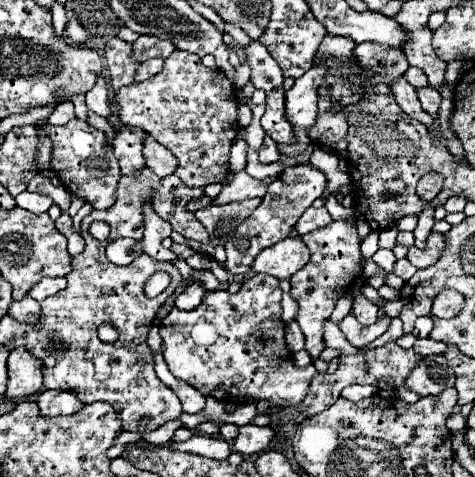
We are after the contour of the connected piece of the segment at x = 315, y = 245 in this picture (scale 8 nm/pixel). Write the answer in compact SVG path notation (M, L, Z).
M342 218L338 222L332 222L330 226L318 228L302 240L310 248L310 262L298 270L296 274L290 276L290 296L298 302L300 310L296 314L296 322L300 324L304 338L306 338L306 350L312 360L318 360L322 350L324 350L324 340L322 340L322 326L330 318L336 300L350 290L352 282L358 278L364 266L364 258L360 254L360 240L356 234L356 222L354 218Z

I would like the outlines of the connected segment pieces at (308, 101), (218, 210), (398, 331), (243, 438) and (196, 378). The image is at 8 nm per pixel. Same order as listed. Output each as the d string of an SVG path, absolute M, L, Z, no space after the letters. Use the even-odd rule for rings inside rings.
M312 66L302 78L296 78L296 84L286 92L286 110L288 110L288 122L292 122L296 142L284 146L278 144L278 150L282 156L296 158L306 152L306 146L310 144L310 138L306 136L308 126L316 122L316 100L318 100L318 86L322 84L326 66Z
M248 198L242 202L230 202L224 206L208 206L196 212L196 218L206 226L210 234L210 242L214 246L224 246L228 238L236 232L236 226L244 222L258 206L262 198Z
M394 318L392 320L392 324L388 326L388 330L380 336L380 338L376 338L374 342L370 342L370 344L366 344L366 346L362 346L360 350L370 350L370 348L378 348L378 346L382 346L382 344L388 344L388 342L396 342L400 336L402 336L404 332L402 332L402 322L398 320L398 318Z
M246 424L246 426L240 428L238 436L234 438L234 450L240 452L242 456L256 456L256 454L260 454L262 450L268 448L272 438L274 438L272 428Z
M256 274L242 284L236 294L226 290L208 292L196 310L184 312L174 308L160 324L160 336L164 342L164 358L170 372L200 390L204 396L212 396L224 404L248 404L254 400L268 400L278 406L298 406L308 392L310 380L316 376L314 364L298 368L292 362L292 354L284 342L284 320L282 320L282 290L278 278L268 274Z

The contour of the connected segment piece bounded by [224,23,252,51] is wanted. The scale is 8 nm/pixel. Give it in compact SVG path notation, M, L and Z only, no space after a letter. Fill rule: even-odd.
M225 23L224 33L228 33L241 46L242 50L250 44L252 39L239 27L231 23Z

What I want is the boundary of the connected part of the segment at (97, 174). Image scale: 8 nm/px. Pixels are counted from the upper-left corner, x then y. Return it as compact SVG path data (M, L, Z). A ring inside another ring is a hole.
M72 118L64 126L44 126L50 140L54 142L52 150L52 172L62 180L64 188L74 196L84 198L92 208L104 210L116 202L116 184L122 178L120 166L112 154L112 146L106 140L106 134L92 128L88 122Z

